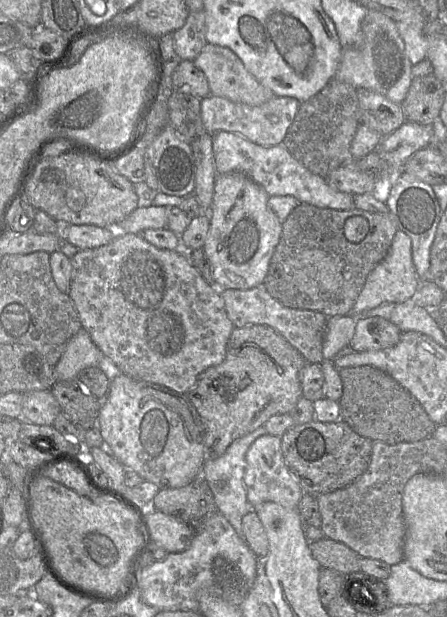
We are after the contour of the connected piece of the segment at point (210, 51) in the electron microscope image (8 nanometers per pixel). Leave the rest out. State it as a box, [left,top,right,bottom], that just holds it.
[193,43,276,106]

